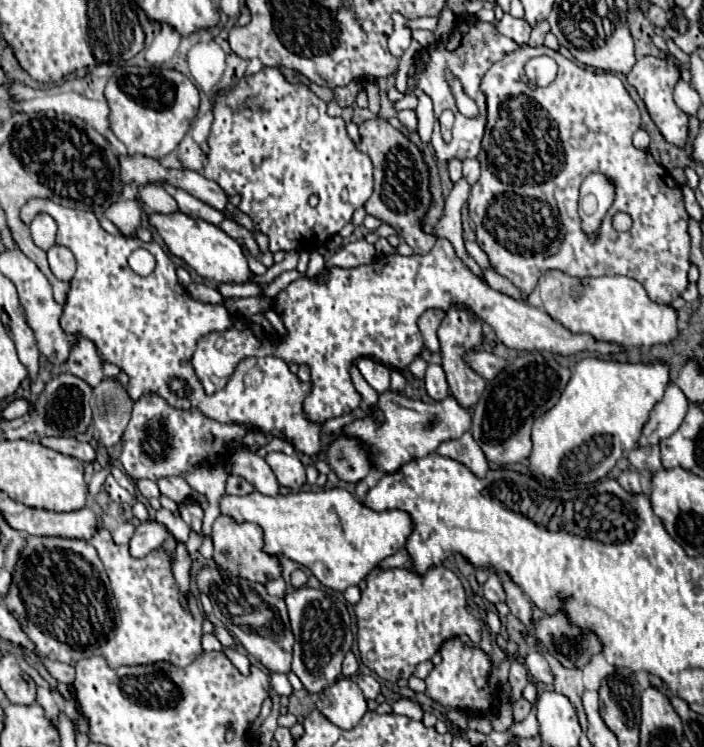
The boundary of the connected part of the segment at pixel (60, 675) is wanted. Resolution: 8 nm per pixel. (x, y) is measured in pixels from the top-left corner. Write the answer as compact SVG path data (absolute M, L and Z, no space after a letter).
M41 658L41 662L47 666L51 676L57 678L57 682L63 682L67 686L73 684L73 680L75 680L75 668L73 666L67 666L67 664L61 664L61 662L51 662L49 658Z

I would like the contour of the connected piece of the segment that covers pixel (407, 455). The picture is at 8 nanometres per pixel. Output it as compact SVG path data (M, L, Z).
M387 392L379 400L379 408L385 414L385 424L377 424L371 418L371 412L363 420L355 420L351 426L343 428L339 434L355 436L371 448L373 466L377 466L383 472L395 472L399 466L403 466L409 460L423 458L439 448L439 444L461 438L471 428L471 410L463 408L453 396L447 396L439 402L419 402L409 400L403 394Z

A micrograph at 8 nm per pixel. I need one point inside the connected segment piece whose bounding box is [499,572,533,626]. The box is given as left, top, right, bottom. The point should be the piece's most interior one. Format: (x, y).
(517, 601)

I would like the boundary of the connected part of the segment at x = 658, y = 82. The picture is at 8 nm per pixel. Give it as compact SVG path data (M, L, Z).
M671 54L667 56L667 60L645 56L645 58L637 60L637 64L627 74L629 84L633 84L637 88L639 96L643 98L653 122L657 124L657 128L661 130L665 140L675 146L685 146L685 142L687 142L687 114L683 110L679 110L677 104L673 102L673 88L679 78L681 78L681 72L677 68L677 58L673 58Z

